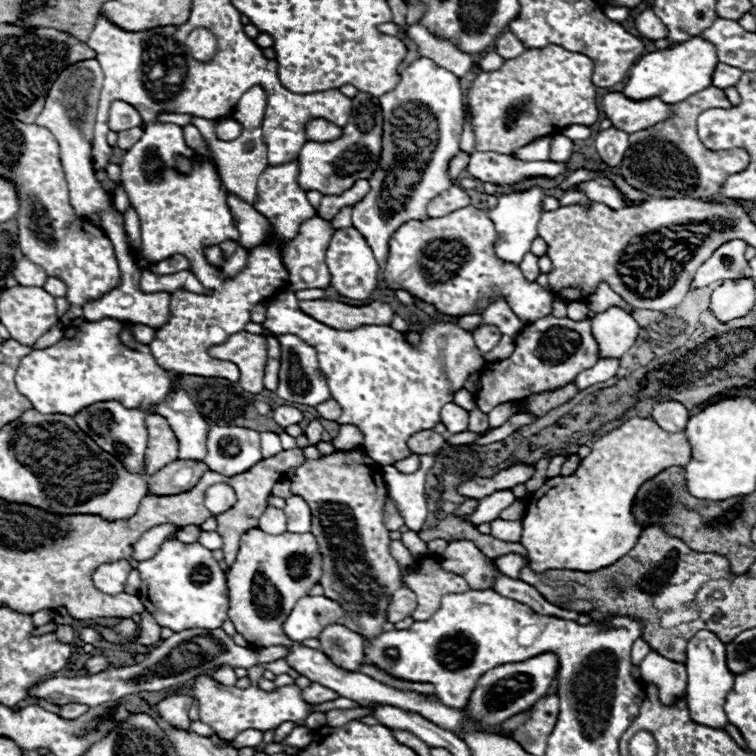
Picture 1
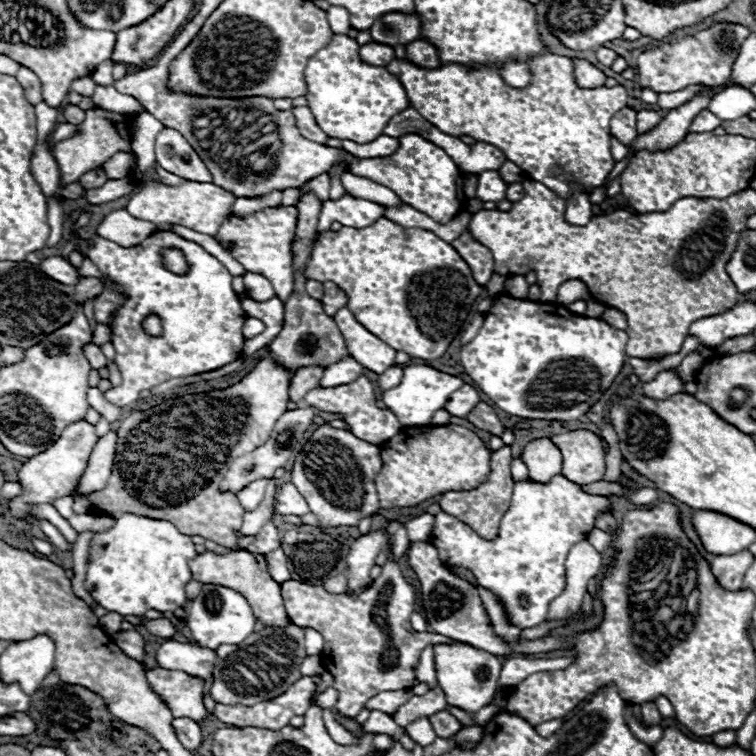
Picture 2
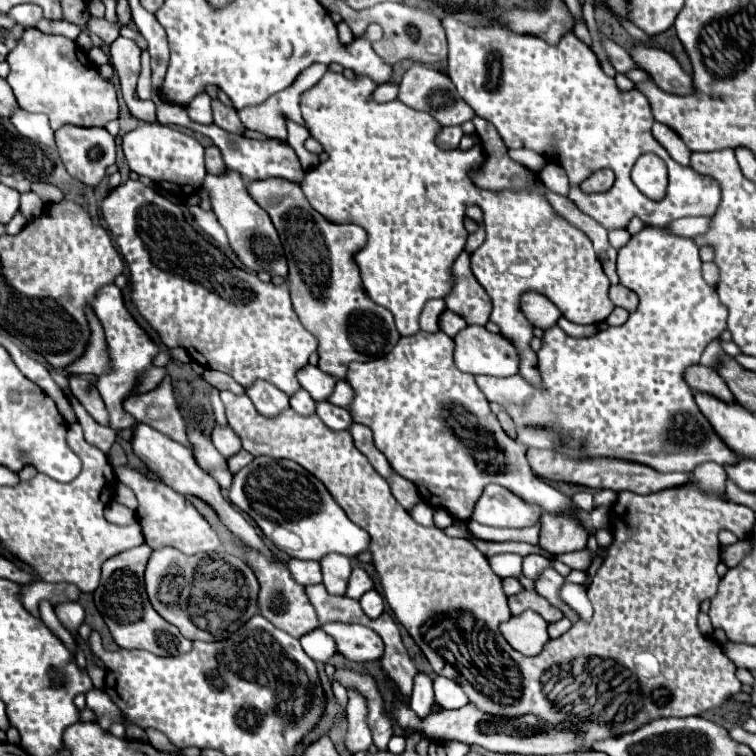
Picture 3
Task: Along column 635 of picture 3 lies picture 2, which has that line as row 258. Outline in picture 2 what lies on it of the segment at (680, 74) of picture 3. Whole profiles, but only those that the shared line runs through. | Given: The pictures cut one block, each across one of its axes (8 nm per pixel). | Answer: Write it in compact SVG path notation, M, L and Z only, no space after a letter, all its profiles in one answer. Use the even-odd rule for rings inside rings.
M52 256L52 258L42 260L40 268L42 268L42 272L46 272L46 276L50 276L52 280L58 280L62 284L76 284L78 282L78 272L74 270L74 266L70 266L70 262L60 256Z

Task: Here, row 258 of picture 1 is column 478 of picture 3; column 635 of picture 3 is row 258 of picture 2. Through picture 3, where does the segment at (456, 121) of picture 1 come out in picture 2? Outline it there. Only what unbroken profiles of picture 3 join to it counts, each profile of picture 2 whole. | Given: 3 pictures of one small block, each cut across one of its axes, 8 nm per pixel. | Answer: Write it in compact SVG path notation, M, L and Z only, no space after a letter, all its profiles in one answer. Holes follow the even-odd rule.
M276 206L276 208L268 208L264 212L256 212L244 220L230 216L228 220L224 220L218 234L214 236L216 240L238 244L236 250L232 250L232 256L246 270L266 276L282 300L286 300L292 292L292 241L297 215L296 206ZM386 218L376 220L374 226L342 226L338 232L328 230L322 236L316 236L312 260L306 268L306 278L318 282L334 282L346 294L346 308L354 314L356 322L362 322L366 330L370 330L394 350L422 360L434 360L446 352L462 328L470 306L484 290L480 284L476 284L468 264L448 242L440 240L432 232L422 232L420 228L402 228Z

